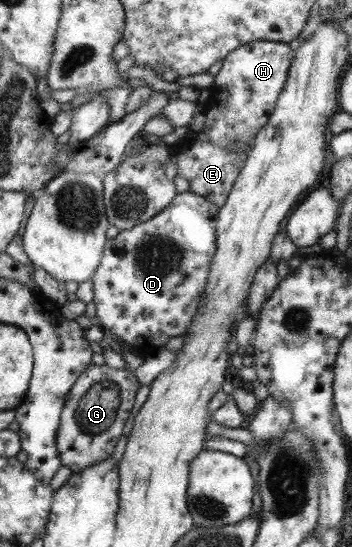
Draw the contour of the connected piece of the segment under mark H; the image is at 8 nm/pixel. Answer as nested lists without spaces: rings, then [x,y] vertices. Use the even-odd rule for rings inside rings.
[[[274,41],[247,42],[227,53],[219,71],[213,77],[212,88],[205,91],[202,99],[203,110],[201,112],[205,115],[205,120],[201,132],[205,132],[205,136],[211,144],[223,148],[225,152],[233,152],[233,154],[239,152],[241,148],[245,148],[247,151],[251,149],[251,146],[248,145],[252,145],[259,128],[267,123],[274,109],[275,101],[283,90],[291,59],[293,59],[293,50],[289,48],[288,44]]]

